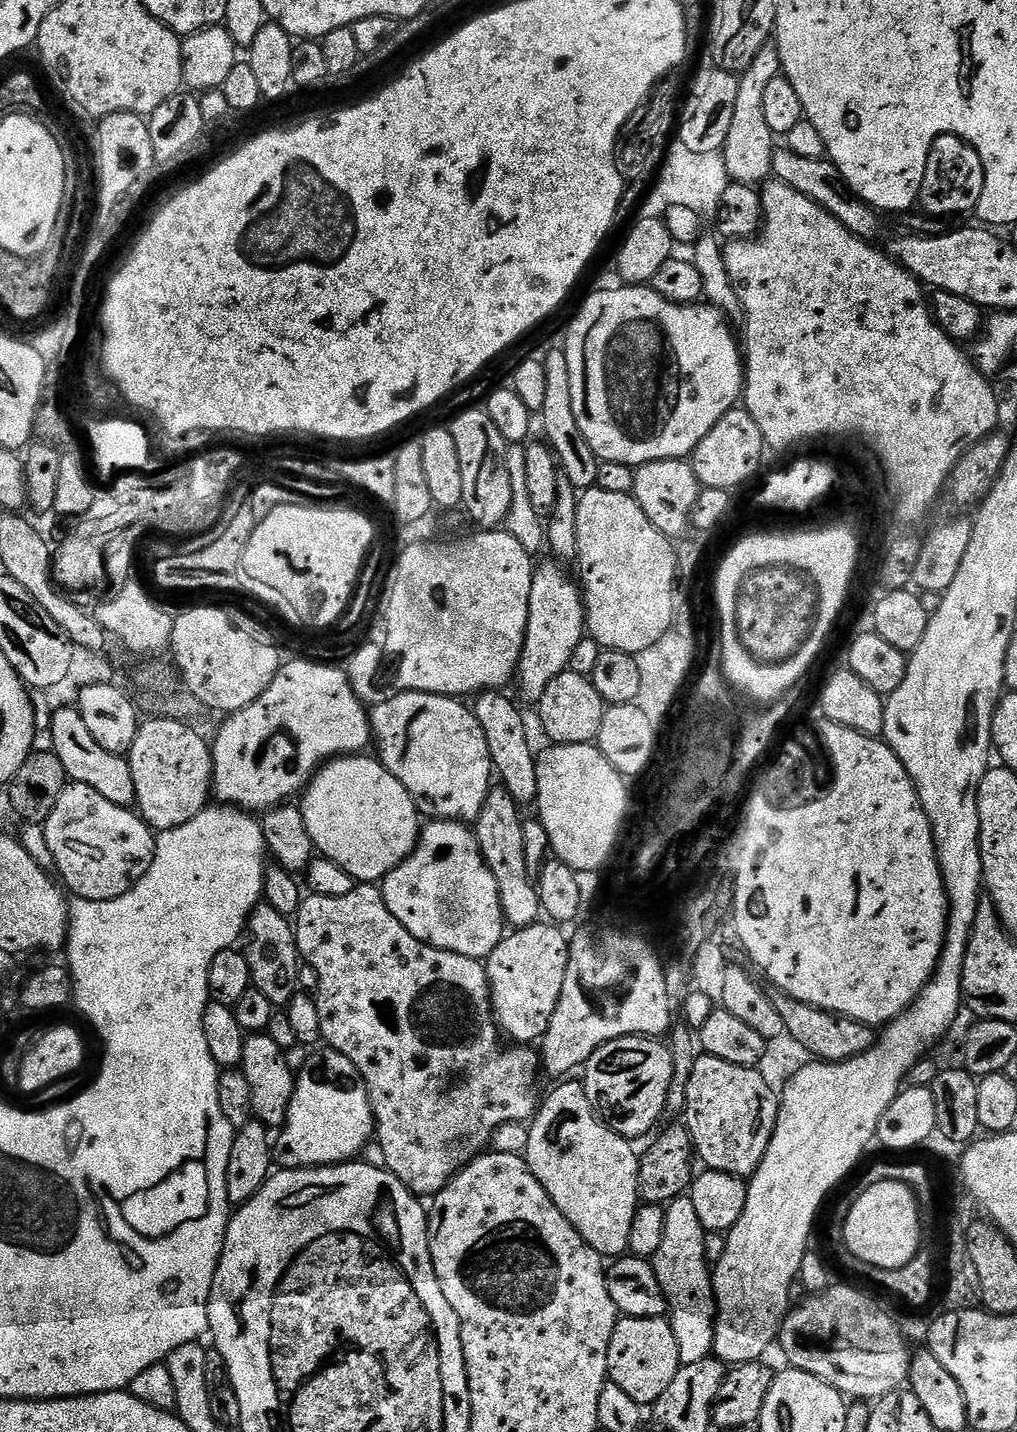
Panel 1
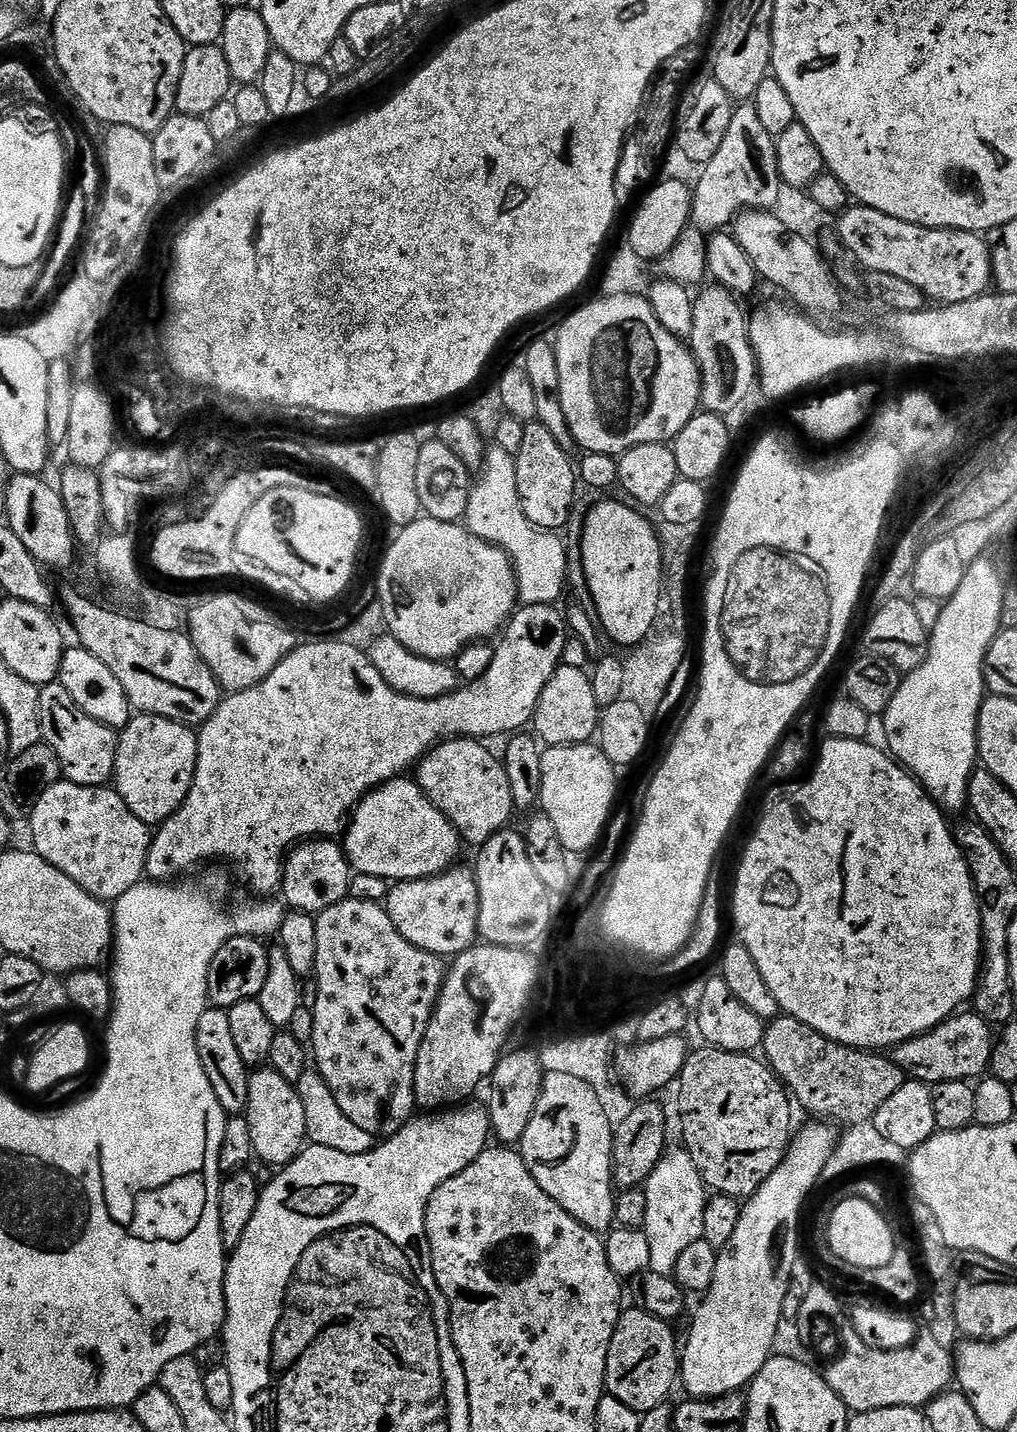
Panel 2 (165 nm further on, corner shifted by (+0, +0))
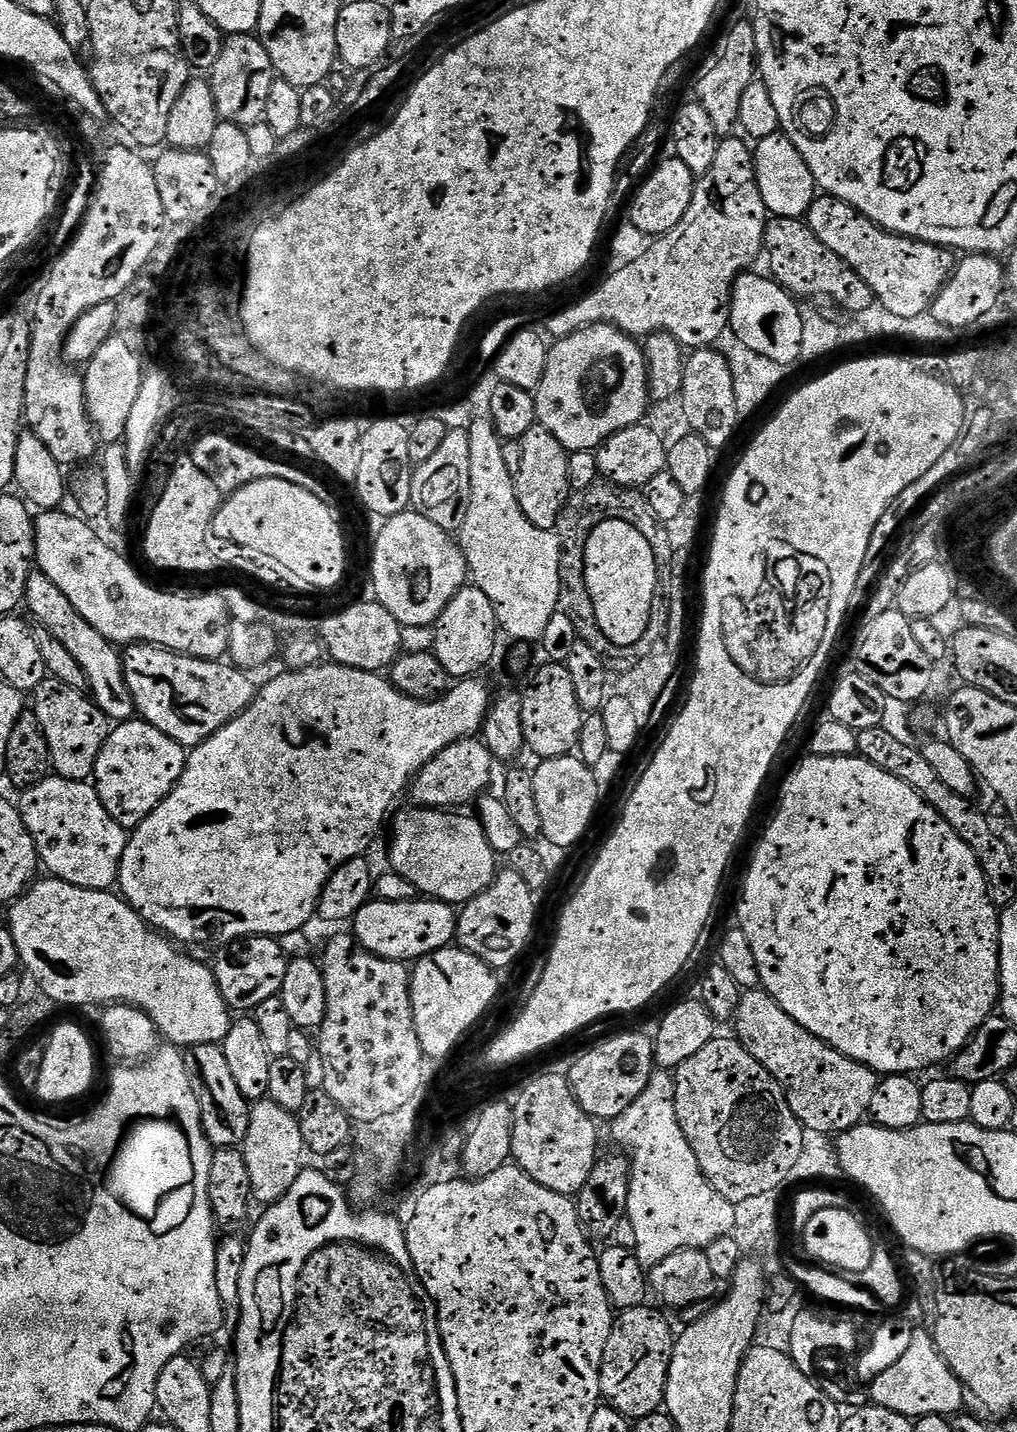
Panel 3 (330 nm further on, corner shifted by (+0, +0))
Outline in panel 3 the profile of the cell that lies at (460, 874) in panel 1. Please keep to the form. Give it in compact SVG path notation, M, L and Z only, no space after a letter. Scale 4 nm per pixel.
M373 898L356 912L350 927L353 928L355 943L363 951L373 952L387 960L415 962L455 941L457 919L457 909L442 900L417 898L406 902L386 902Z

